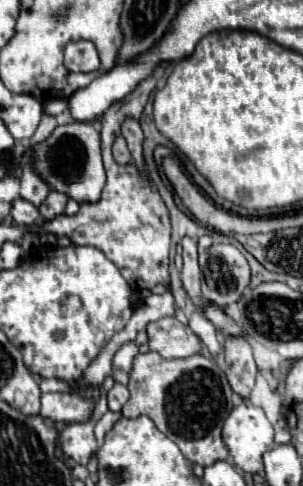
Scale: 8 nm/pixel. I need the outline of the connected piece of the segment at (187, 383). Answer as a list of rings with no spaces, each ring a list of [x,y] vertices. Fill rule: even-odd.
[[[149,351],[135,357],[127,387],[131,397],[121,409],[123,417],[135,419],[147,415],[159,431],[179,445],[181,453],[189,461],[201,467],[207,467],[219,459],[229,459],[229,449],[221,437],[221,429],[231,413],[231,391],[213,359],[205,355],[163,359],[159,353]]]

